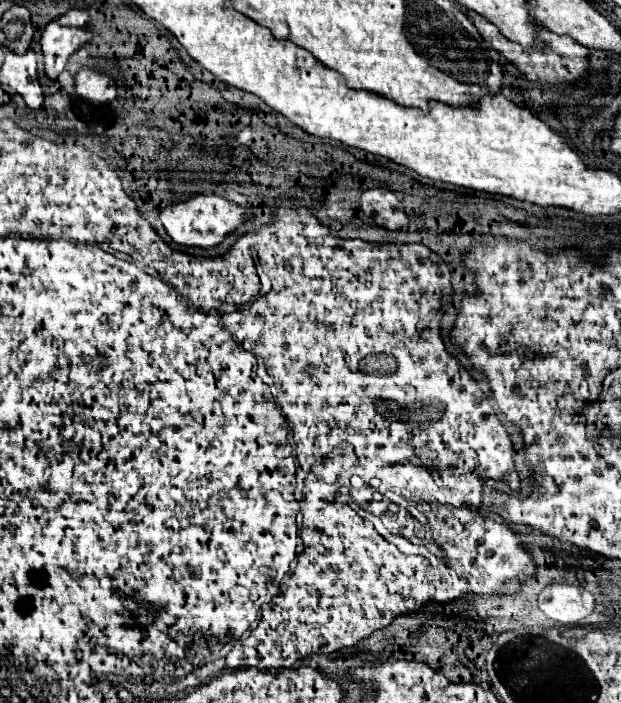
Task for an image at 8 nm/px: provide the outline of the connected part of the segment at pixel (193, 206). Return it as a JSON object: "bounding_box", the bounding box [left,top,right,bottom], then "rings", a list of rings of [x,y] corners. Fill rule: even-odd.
{"bounding_box":[161,196,253,248],"rings":[[[193,196],[189,200],[173,202],[169,208],[163,208],[161,222],[173,242],[177,242],[181,246],[213,248],[251,214],[253,214],[251,210],[245,210],[219,196]]]}

